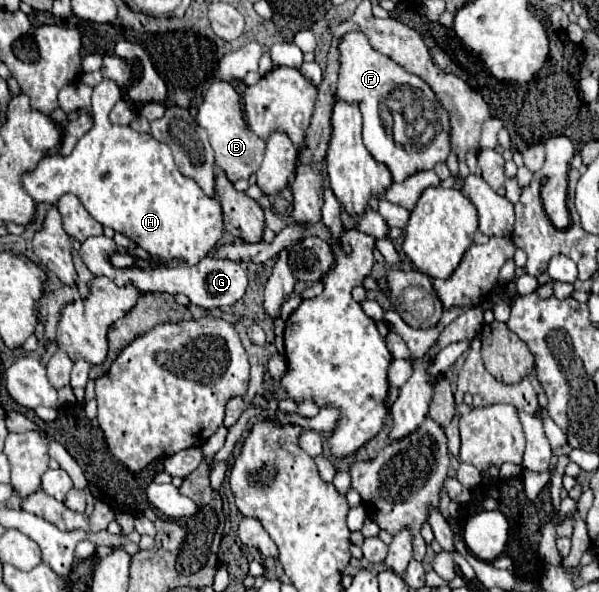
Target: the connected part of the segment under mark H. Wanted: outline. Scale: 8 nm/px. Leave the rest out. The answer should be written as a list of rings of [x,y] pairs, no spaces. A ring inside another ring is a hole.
[[[104,78],[92,94],[90,110],[94,114],[94,126],[90,132],[82,136],[72,154],[44,156],[32,172],[24,172],[22,188],[34,202],[46,204],[56,204],[68,192],[76,194],[102,226],[110,226],[114,232],[128,236],[152,258],[182,260],[188,266],[198,264],[222,238],[224,216],[220,202],[216,196],[206,196],[192,178],[176,168],[168,144],[108,120],[112,106],[120,98],[120,86]]]

